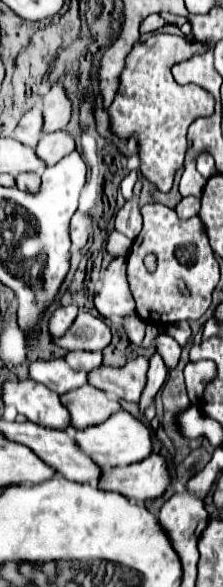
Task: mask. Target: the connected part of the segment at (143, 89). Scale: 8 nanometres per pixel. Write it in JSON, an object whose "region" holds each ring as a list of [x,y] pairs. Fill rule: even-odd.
{"region":[[[153,34],[147,40],[137,42],[127,56],[123,74],[119,76],[119,88],[113,104],[109,106],[109,130],[117,138],[137,140],[141,160],[139,174],[147,178],[159,192],[171,190],[177,171],[184,165],[189,124],[199,116],[191,110],[191,100],[179,100],[179,86],[171,76],[171,66],[203,52],[207,52],[207,46],[171,34]],[[147,144],[153,144],[149,154]]]}

